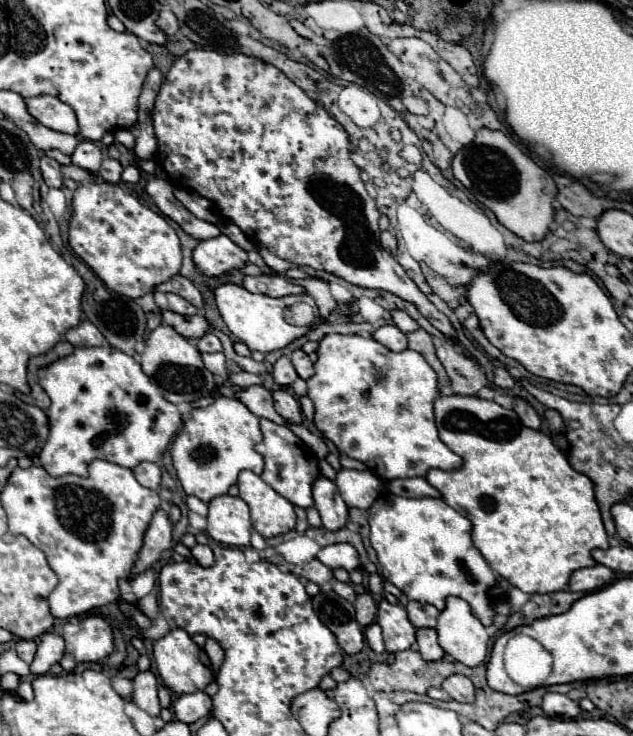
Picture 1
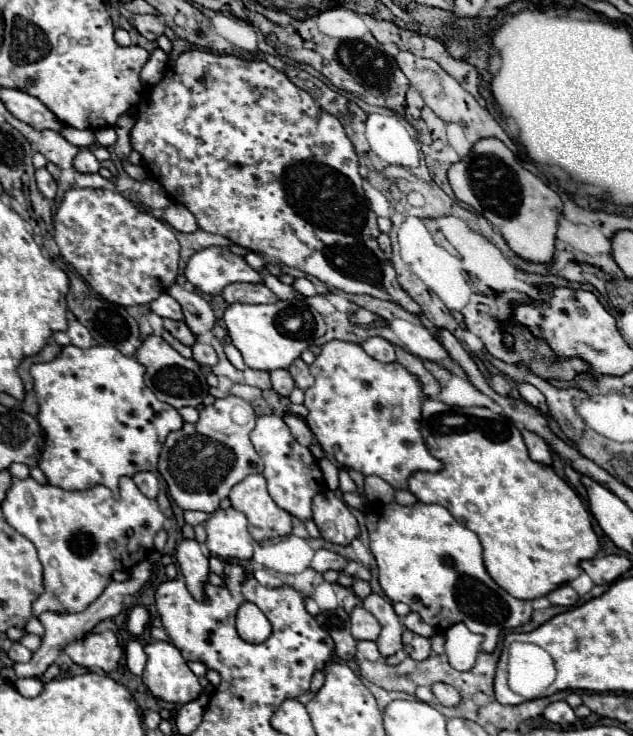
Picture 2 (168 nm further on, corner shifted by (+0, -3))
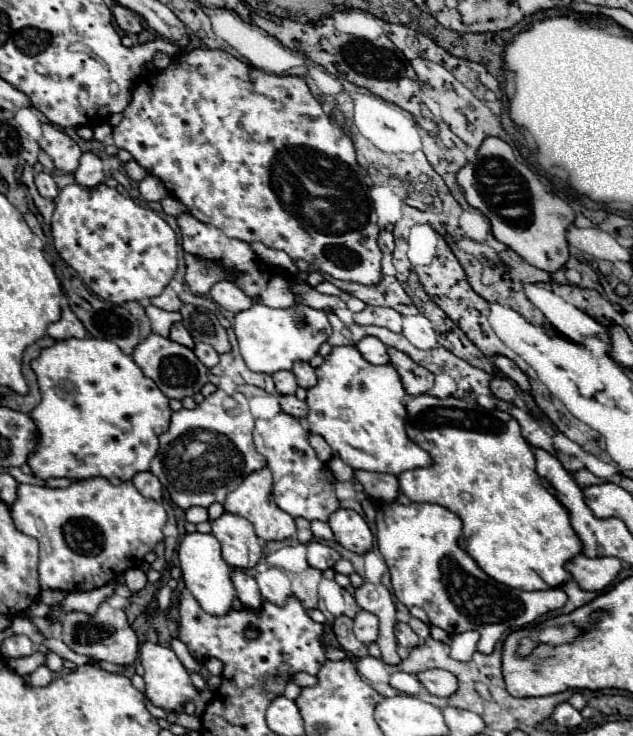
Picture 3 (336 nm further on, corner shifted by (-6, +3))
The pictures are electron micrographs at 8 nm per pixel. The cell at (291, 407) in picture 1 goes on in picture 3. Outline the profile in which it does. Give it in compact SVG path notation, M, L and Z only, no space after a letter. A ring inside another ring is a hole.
M309 434L309 444L313 446L313 450L317 452L317 458L321 458L323 462L327 462L333 454L333 450L329 448L329 444L319 436L319 434Z

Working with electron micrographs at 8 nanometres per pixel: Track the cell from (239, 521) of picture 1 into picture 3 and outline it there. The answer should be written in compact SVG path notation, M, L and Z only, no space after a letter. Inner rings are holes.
M225 512L217 520L211 520L211 526L211 534L221 544L223 560L231 568L253 568L263 556L261 542L253 530L253 524L247 518Z

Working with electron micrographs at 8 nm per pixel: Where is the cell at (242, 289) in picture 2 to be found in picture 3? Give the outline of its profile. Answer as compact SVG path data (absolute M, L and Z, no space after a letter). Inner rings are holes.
M225 280L225 282L217 282L217 286L213 286L213 290L209 292L211 294L211 298L221 306L221 308L225 308L225 310L229 310L229 312L241 312L241 310L247 310L253 302L255 302L255 298L251 298L251 296L247 296L233 280L229 282L229 280Z

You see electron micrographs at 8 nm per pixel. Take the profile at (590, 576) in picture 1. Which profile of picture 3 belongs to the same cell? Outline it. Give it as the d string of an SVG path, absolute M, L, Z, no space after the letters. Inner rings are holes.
M399 502L377 504L377 544L389 566L391 586L399 602L421 606L431 624L443 628L447 634L477 630L481 634L479 652L491 654L503 632L525 628L541 614L559 610L567 602L561 588L547 588L541 592L511 590L487 576L467 550L459 546L463 534L461 518L441 504L413 502L403 506Z

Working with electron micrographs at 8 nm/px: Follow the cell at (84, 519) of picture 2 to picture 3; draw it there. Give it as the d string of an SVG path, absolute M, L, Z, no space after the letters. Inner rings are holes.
M105 478L79 480L67 488L19 484L11 516L23 534L39 540L41 590L63 592L95 590L125 570L139 568L145 554L163 538L161 530L167 522L163 504L141 496L131 480L113 486Z

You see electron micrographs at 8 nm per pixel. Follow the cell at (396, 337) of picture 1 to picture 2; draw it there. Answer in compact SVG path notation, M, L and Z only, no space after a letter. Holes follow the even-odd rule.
M369 338L361 344L361 348L375 360L379 362L395 362L395 348L391 342L387 342L385 338Z

